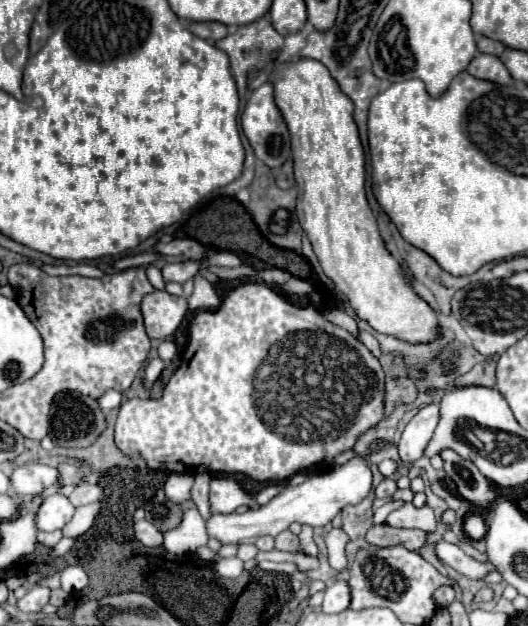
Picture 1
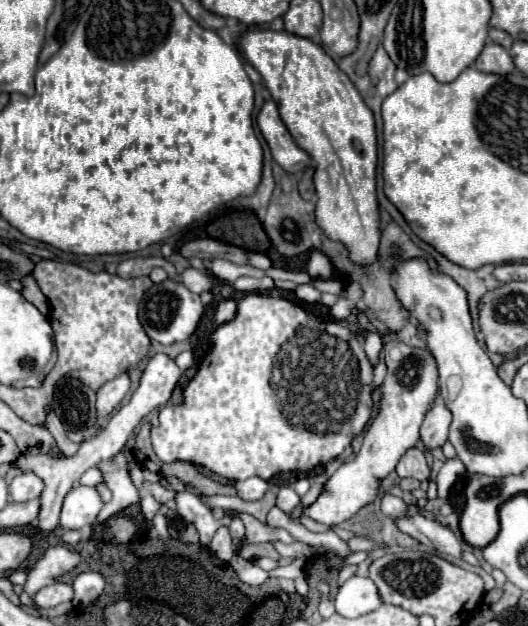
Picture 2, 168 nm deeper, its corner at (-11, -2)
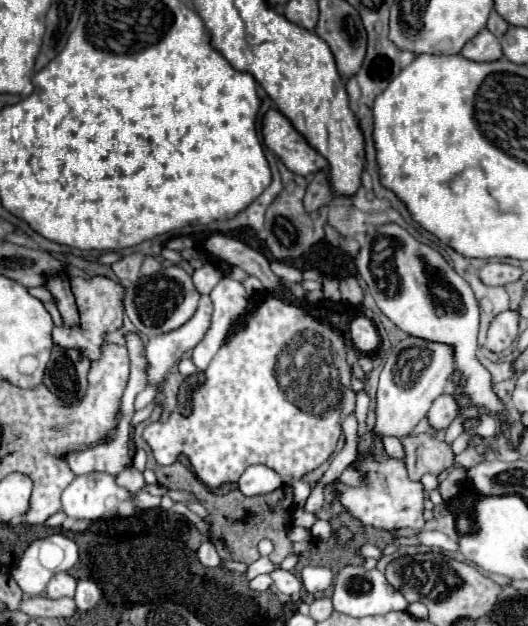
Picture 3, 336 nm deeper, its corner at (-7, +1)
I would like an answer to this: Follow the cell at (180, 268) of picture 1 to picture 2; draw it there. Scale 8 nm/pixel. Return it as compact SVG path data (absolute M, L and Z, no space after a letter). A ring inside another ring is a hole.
M188 267L184 273L182 273L182 283L194 291L194 293L204 293L204 291L210 291L214 287L214 277L206 275L204 271L200 269L192 269Z

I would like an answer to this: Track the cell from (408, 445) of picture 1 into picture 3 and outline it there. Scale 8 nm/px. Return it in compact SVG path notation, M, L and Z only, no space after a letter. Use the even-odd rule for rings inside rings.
M444 392L442 396L438 396L428 412L428 422L434 430L446 430L450 426L450 422L456 418L456 402L454 402L454 396Z

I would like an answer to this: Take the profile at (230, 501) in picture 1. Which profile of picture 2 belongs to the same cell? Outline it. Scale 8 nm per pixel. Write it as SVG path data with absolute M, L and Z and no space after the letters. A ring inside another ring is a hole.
M250 477L246 481L238 481L234 487L238 491L238 497L242 497L244 501L256 501L268 493L270 483L260 479L260 477Z

